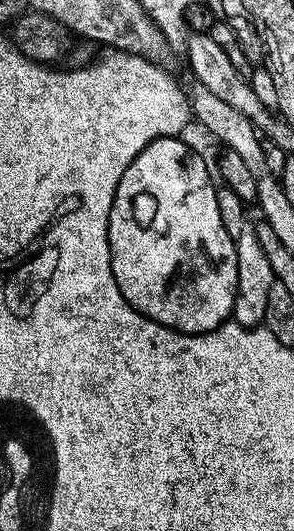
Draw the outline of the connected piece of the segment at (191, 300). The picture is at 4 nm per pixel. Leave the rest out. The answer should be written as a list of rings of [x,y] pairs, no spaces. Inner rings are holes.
[[[156,137],[151,144],[143,147],[139,155],[123,171],[123,179],[119,179],[119,187],[115,191],[113,206],[109,212],[109,249],[111,250],[111,271],[115,275],[115,283],[127,299],[127,303],[135,311],[145,317],[150,317],[155,323],[165,325],[169,329],[177,329],[181,333],[209,333],[217,329],[226,320],[227,315],[233,312],[233,300],[237,298],[237,246],[235,239],[225,233],[223,219],[217,217],[217,190],[216,184],[209,178],[209,169],[201,162],[197,153],[192,153],[187,146],[182,145],[182,138]]]

